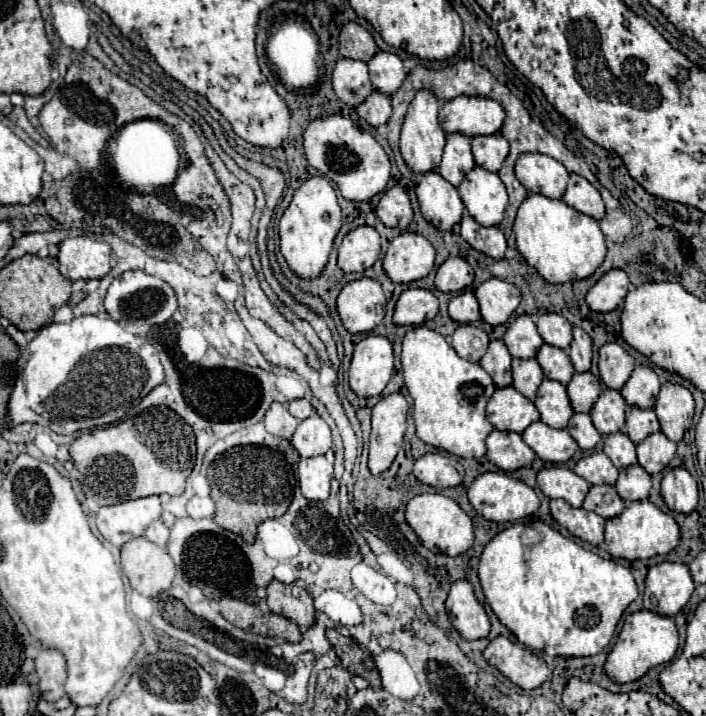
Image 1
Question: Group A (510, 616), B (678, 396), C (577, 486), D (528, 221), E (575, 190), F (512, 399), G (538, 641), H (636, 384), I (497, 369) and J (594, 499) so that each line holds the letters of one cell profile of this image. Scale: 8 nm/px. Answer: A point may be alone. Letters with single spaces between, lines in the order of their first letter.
A G
B
C
D
E
F
H
I
J

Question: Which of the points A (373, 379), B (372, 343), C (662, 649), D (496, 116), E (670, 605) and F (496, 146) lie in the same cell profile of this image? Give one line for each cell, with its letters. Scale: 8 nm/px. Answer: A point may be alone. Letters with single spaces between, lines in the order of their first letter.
A B
C
D
E
F

